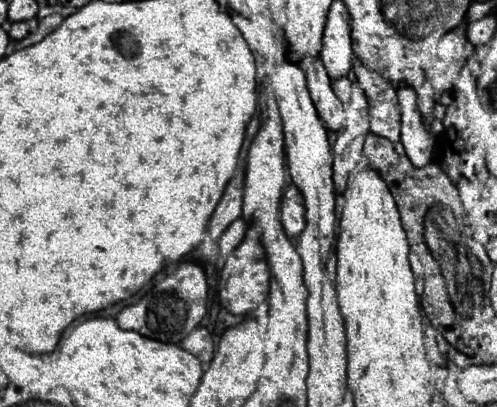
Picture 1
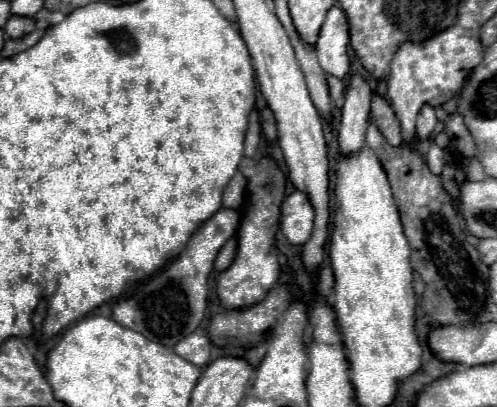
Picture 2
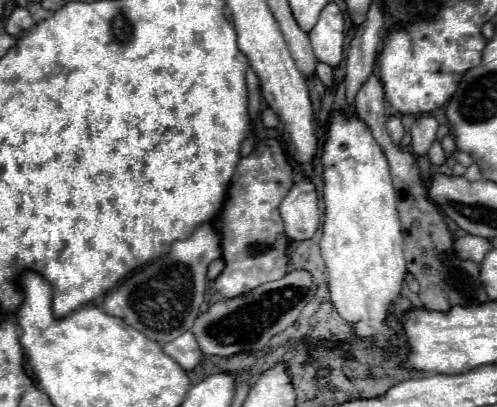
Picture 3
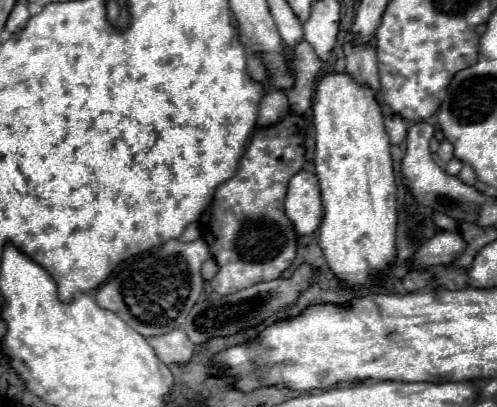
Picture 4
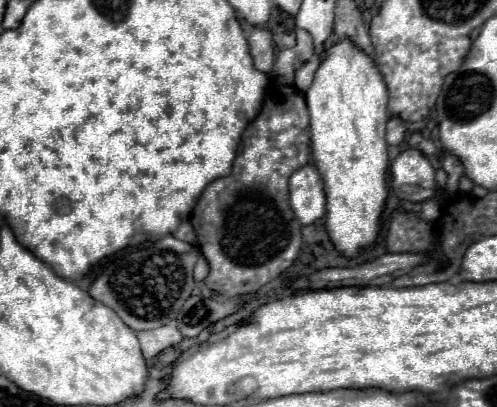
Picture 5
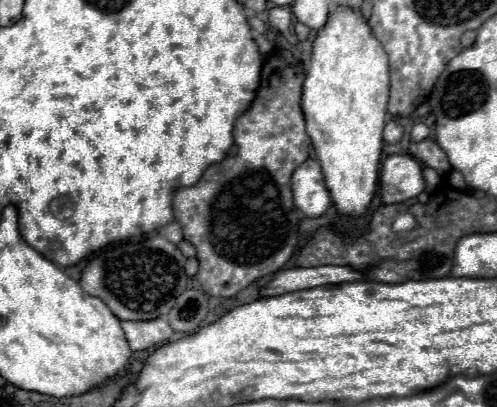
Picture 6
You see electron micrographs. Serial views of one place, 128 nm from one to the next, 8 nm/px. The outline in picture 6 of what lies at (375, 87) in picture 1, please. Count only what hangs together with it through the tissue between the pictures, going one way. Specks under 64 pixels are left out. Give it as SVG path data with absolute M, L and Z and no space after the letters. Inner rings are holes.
M390 120L384 128L384 142L388 144L396 144L400 138L402 138L402 126L396 122L396 120Z

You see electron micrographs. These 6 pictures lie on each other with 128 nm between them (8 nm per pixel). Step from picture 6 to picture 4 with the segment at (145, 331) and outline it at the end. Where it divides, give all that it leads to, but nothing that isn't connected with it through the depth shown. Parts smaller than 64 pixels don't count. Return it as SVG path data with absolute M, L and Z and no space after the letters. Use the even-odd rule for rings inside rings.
M184 330L168 332L164 336L152 336L152 338L148 338L148 342L154 348L156 356L164 364L188 362L190 356L192 356L192 350L194 350L194 344L188 340Z

